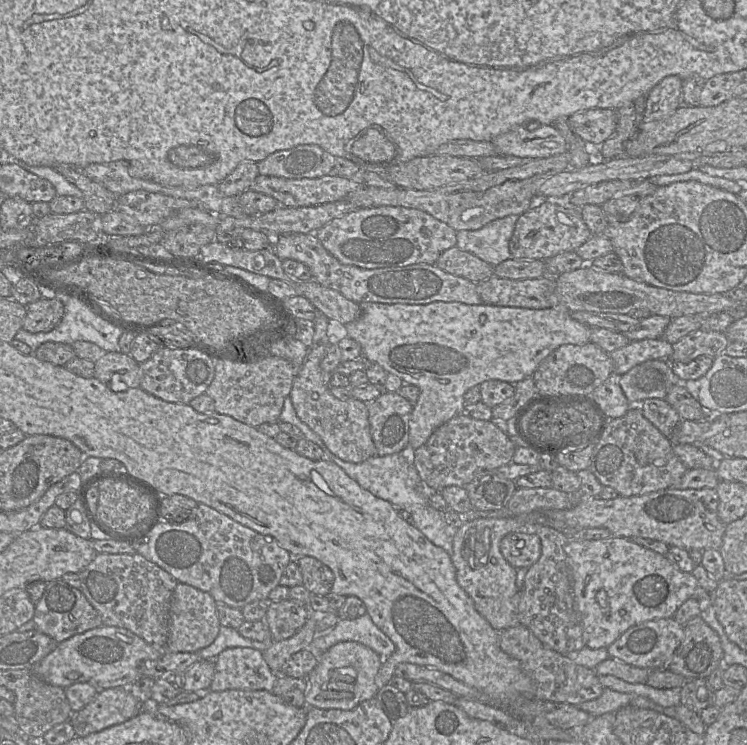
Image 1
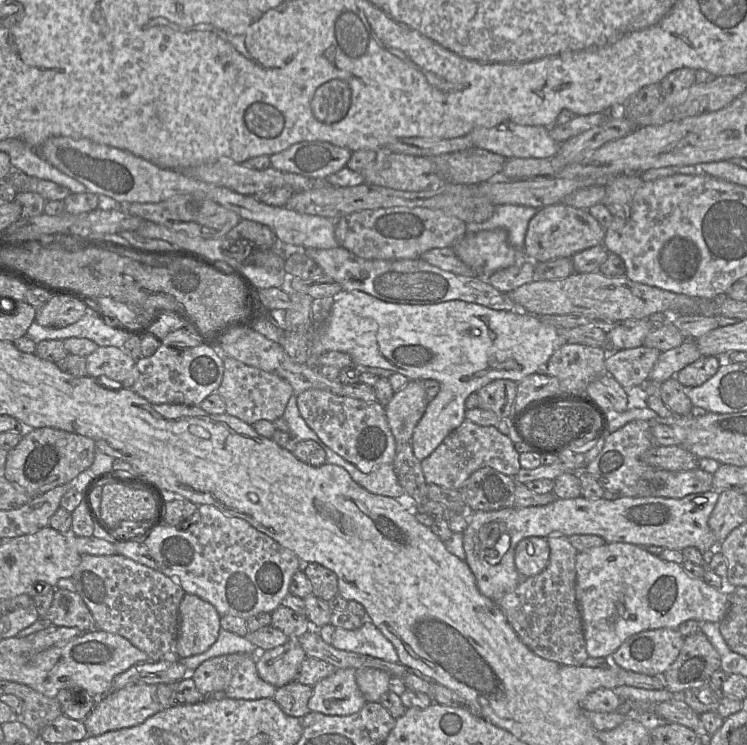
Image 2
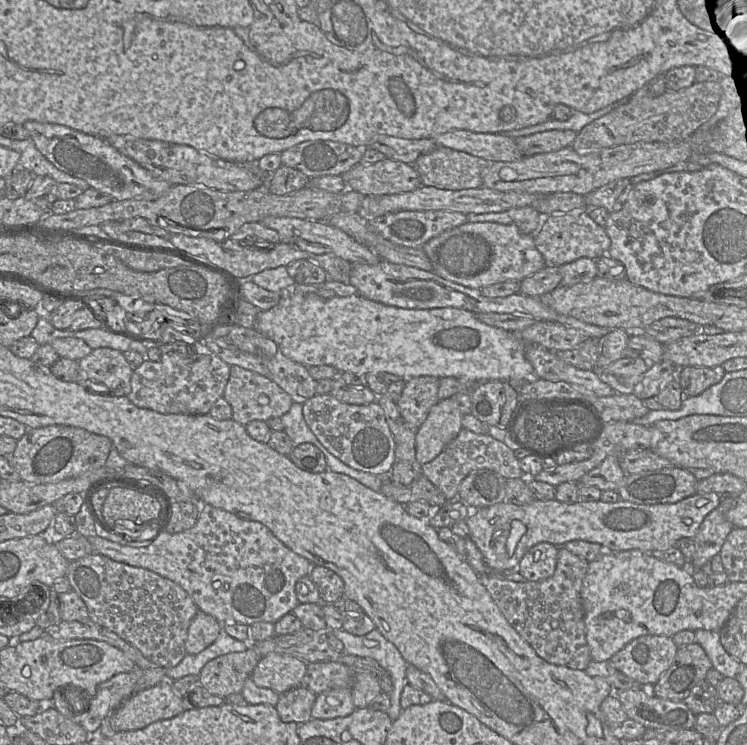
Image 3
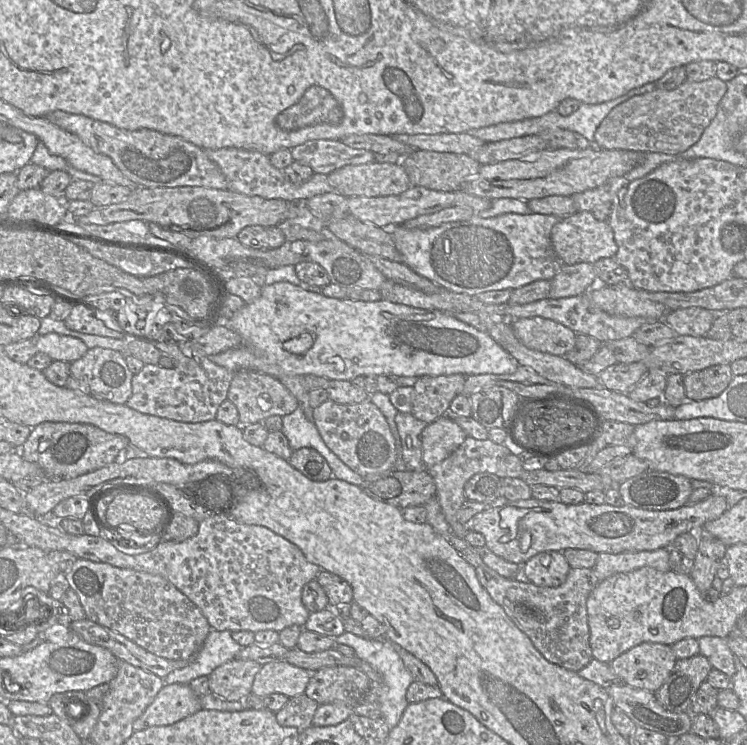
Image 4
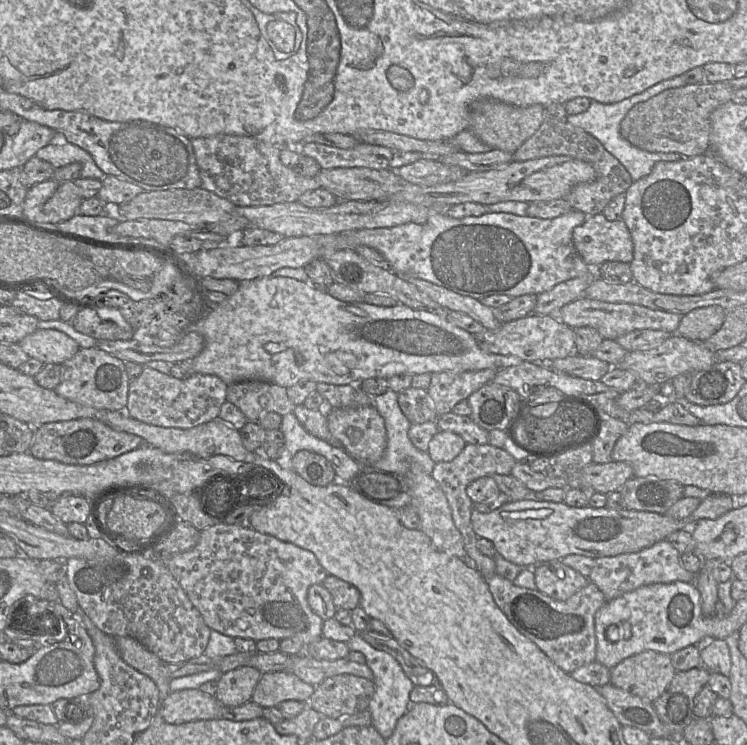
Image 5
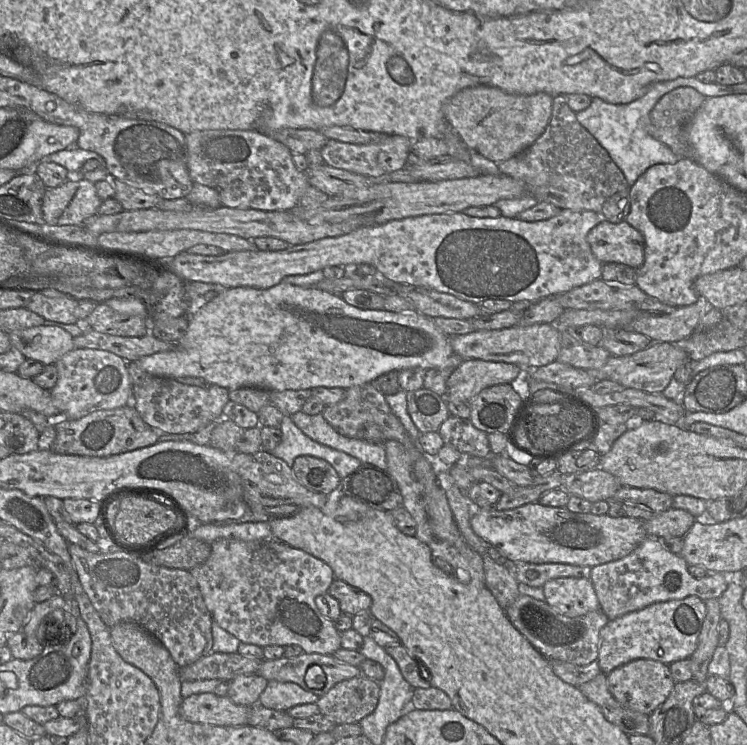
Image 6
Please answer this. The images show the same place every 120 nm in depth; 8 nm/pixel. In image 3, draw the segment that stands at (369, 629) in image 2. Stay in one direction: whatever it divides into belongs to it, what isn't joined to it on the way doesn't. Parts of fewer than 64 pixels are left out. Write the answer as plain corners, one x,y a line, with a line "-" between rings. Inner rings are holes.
377,628
364,636
353,635
343,629
331,632
343,643
346,654
373,659
388,672
393,689
389,694
391,704
387,714
392,721
396,720
402,712
401,694
408,683
406,678
408,664
397,647
388,641

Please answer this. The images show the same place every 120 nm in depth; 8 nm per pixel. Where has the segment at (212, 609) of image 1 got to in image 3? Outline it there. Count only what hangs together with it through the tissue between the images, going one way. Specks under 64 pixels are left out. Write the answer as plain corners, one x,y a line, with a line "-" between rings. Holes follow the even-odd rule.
199,610
188,629
185,649
188,654
198,654
218,637
222,624
213,616

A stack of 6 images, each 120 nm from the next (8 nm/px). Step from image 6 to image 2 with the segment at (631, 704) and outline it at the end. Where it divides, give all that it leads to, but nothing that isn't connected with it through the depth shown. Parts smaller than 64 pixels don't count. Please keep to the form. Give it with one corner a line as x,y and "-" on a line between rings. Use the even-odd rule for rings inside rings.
659,628
645,630
629,637
610,656
611,662
625,670
646,675
663,675
668,667
676,660
684,642
677,629

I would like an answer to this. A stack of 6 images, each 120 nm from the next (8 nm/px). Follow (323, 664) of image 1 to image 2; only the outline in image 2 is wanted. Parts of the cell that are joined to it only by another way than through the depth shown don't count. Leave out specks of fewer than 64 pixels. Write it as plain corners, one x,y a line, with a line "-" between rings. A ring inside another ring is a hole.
337,669
313,686
308,702
312,712
345,716
358,712
366,703
356,683
356,670

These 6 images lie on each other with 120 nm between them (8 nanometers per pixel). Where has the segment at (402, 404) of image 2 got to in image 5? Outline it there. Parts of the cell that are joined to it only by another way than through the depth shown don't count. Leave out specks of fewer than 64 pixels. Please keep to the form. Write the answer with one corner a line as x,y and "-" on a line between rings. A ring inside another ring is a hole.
488,368
483,370
465,371
465,372
441,372
431,373
432,378
427,393
434,402
437,416
441,416
452,412
453,407
462,400
484,386
492,382
499,369

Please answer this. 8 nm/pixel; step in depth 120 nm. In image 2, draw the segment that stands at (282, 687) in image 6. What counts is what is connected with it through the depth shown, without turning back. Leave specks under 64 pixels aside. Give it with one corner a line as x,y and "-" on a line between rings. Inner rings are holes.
289,638
285,644
259,651
255,656
258,675
276,688
296,681
301,663
306,658
299,638

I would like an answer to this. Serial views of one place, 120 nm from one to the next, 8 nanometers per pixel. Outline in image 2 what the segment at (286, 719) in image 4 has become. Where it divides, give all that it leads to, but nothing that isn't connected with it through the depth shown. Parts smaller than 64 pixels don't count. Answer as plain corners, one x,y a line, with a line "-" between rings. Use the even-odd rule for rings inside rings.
292,681
277,688
273,699
285,714
303,718
310,711
308,702
312,694
313,687

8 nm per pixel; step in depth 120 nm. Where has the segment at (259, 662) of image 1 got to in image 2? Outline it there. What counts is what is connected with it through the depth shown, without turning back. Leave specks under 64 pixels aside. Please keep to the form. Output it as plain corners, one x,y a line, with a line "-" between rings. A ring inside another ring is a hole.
248,655
238,665
230,684
224,690
228,698
245,700
274,698
277,688
260,678
255,656
257,655

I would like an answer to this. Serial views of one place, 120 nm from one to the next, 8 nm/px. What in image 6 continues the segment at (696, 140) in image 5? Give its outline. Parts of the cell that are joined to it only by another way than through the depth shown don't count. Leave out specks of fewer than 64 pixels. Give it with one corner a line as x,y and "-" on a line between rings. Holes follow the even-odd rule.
681,86
659,99
647,118
647,133
679,157
690,157
685,127
706,97
692,87

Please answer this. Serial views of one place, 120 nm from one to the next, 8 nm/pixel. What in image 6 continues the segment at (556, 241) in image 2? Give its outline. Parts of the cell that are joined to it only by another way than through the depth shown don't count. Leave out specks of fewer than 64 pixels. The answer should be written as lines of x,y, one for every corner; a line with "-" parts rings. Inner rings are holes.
604,220
589,231
587,241
593,255
603,264
616,262
638,269
644,262
644,237
627,221
612,223

